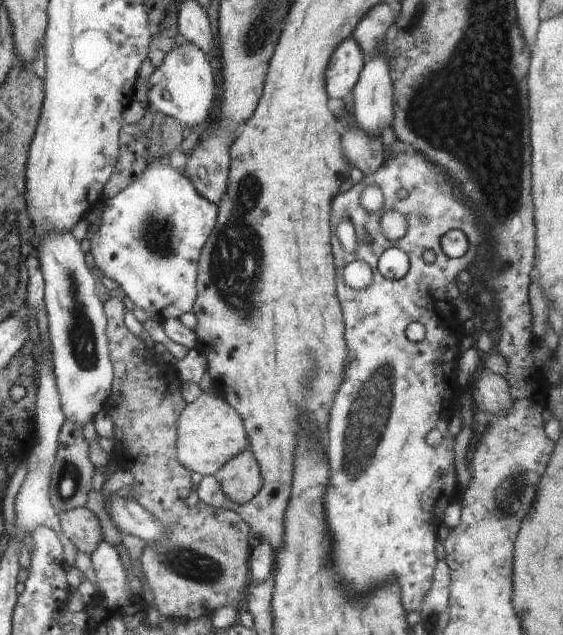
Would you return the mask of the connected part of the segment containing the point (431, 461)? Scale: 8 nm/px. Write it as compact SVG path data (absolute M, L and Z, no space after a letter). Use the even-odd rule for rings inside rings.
M410 149L407 152L390 152L387 153L384 158L383 164L380 166L380 169L372 175L364 175L362 180L358 184L354 184L347 192L338 194L333 202L331 209L331 242L333 246L333 256L335 256L335 268L336 268L336 293L337 298L342 306L342 312L344 314L344 337L346 340L346 345L348 348L347 353L347 362L346 369L344 370L344 377L341 386L339 387L338 393L335 395L335 402L330 410L329 415L329 442L326 440L325 444L325 454L326 461L329 462L329 482L327 482L327 490L325 490L325 496L323 496L323 512L325 512L325 522L327 522L327 530L329 530L329 538L331 538L331 562L333 562L333 568L335 568L335 574L337 574L337 580L341 584L341 588L345 590L346 596L361 596L365 597L368 593L387 585L390 581L395 581L400 588L400 599L403 608L406 610L407 614L410 612L419 612L422 607L423 599L428 593L428 590L431 588L434 570L437 564L437 557L435 556L435 544L438 542L437 530L442 524L443 515L445 509L451 502L455 501L455 484L457 481L457 473L454 465L454 450L453 450L453 440L449 437L448 424L450 422L449 418L452 417L454 410L457 405L457 398L455 398L457 389L453 388L455 386L455 376L449 376L447 374L447 369L455 370L455 366L458 366L460 355L460 343L463 336L463 323L459 320L455 314L454 300L449 300L446 294L446 286L455 281L457 274L460 270L465 270L465 266L470 264L475 256L476 248L480 245L481 236L478 235L477 228L473 222L473 212L465 208L463 202L459 202L459 196L453 194L451 190L451 184L447 182L443 170L431 162L427 162L421 153L416 151L411 151ZM368 186L377 186L381 190L382 195L384 196L383 206L376 210L375 212L367 212L360 203L360 196L363 190ZM395 209L397 212L400 212L405 216L408 222L408 231L407 234L397 242L391 242L387 240L383 233L381 232L380 218L383 216L384 211ZM423 215L427 216L427 222L421 222L420 218L423 218ZM343 218L349 218L349 222L355 227L356 233L360 236L357 240L357 250L351 254L347 252L339 243L339 239L336 233L336 225L338 225ZM449 230L461 230L467 240L469 240L469 249L467 252L459 258L450 258L443 253L441 249L440 240L444 234L447 234ZM389 247L397 247L407 253L409 257L410 267L408 268L407 274L401 278L401 280L389 280L385 278L378 269L378 258L380 254L383 254L384 250L387 250ZM425 250L431 250L435 254L435 261L433 263L427 263L423 259L423 252ZM351 261L363 261L366 262L372 270L373 276L372 281L369 283L369 286L366 286L364 289L354 289L350 286L347 286L343 282L342 272L346 264L349 264ZM411 322L421 322L426 328L426 335L423 338L423 341L414 343L409 341L405 335L405 330ZM436 428L443 434L443 440L437 448L429 446L427 441L425 441L426 435L430 430Z

